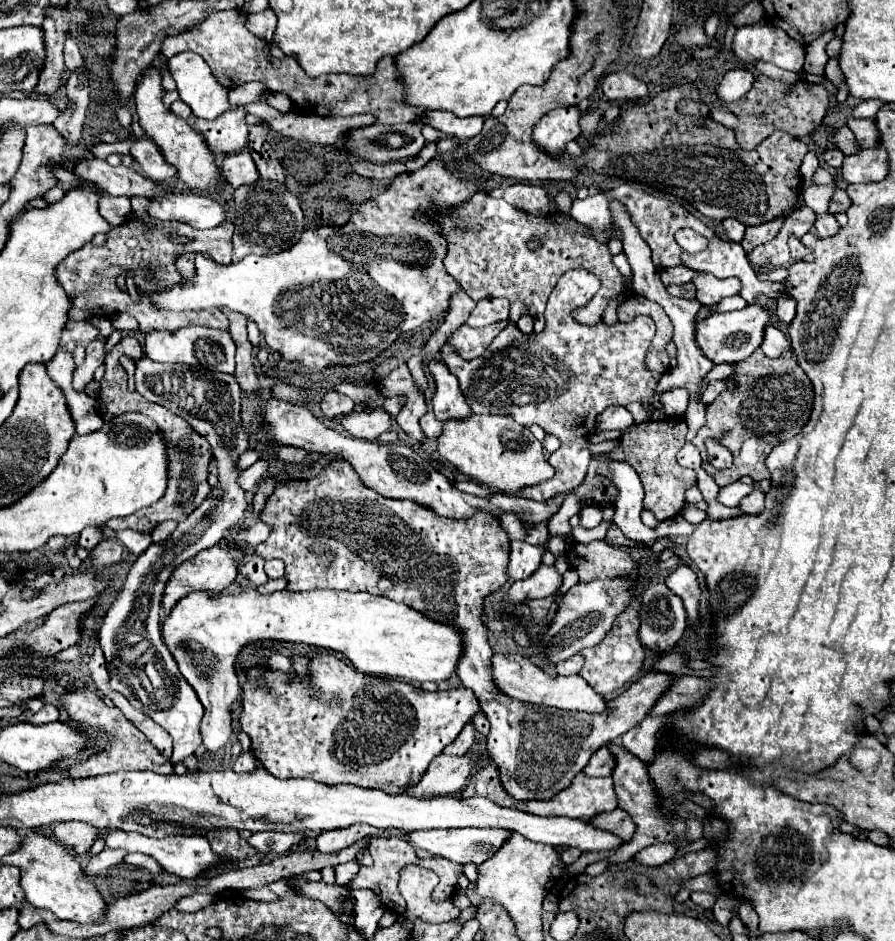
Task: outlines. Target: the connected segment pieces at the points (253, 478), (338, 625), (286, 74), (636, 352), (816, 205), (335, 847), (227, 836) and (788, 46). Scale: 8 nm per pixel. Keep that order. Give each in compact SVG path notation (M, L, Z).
M266 458L258 460L256 464L252 464L248 470L244 470L244 472L240 474L240 478L238 478L238 486L240 486L242 490L250 492L250 490L256 486L256 482L260 480L260 476L266 472L266 468L268 468L268 460L266 460Z
M246 588L238 594L210 594L210 592L192 592L188 596L184 596L182 600L178 600L178 604L172 608L172 612L168 614L168 618L160 624L160 634L162 634L162 640L164 644L168 646L168 650L172 652L174 660L178 662L178 668L182 672L182 676L188 680L188 684L194 688L194 692L198 694L206 714L202 718L202 724L200 724L200 734L204 738L204 746L210 754L220 754L226 744L230 742L230 738L234 736L234 728L232 728L232 706L240 700L242 696L242 686L240 686L240 678L238 678L238 672L236 672L236 662L238 662L238 656L240 652L250 646L250 644L258 644L258 642L268 642L268 640L274 640L274 642L304 642L308 646L316 646L316 648L324 648L324 650L330 650L330 652L338 652L342 656L346 656L356 670L364 672L364 674L372 674L372 676L388 676L388 678L402 678L402 680L408 680L408 682L442 682L446 678L450 678L450 674L456 670L456 662L458 662L458 656L462 652L462 642L460 642L460 632L450 626L450 624L440 624L440 622L434 622L426 616L422 616L420 612L414 612L412 608L404 606L404 604L398 604L390 598L382 598L382 596L374 596L374 594L354 594L354 592L338 592L338 590L310 590L310 592L290 592L290 590L280 590L280 592L272 592L272 594L260 594L256 588Z
M222 10L206 18L202 24L194 26L188 32L178 36L168 36L162 42L162 54L172 58L178 52L190 50L200 54L206 64L212 68L216 80L232 90L246 82L260 82L270 92L284 92L298 112L320 114L320 116L354 116L354 114L372 114L378 124L402 124L422 118L422 110L406 108L402 104L402 84L394 68L394 58L384 56L374 74L368 76L350 76L350 74L324 74L318 78L306 76L300 64L292 56L274 58L266 40L256 38L246 28L248 14L242 10Z
M570 270L560 276L556 288L552 290L546 306L546 328L540 334L522 334L514 324L506 326L488 346L488 350L470 360L462 362L446 344L442 346L442 360L448 364L448 370L458 378L460 388L472 408L474 414L500 414L506 416L524 428L538 424L544 428L548 434L554 434L562 440L562 446L558 452L550 454L548 462L554 466L556 474L552 480L536 484L534 488L526 488L526 492L520 492L518 496L526 496L532 500L548 500L554 498L562 492L574 490L576 486L582 484L588 462L592 460L592 454L588 452L588 434L596 430L596 416L604 412L608 406L628 406L630 402L642 402L642 400L652 400L654 388L658 384L658 376L646 370L644 366L644 356L650 346L650 340L654 338L654 320L650 316L638 316L634 322L628 324L614 324L606 326L604 322L596 326L580 326L572 320L570 312L572 308L584 306L590 302L592 294L600 290L600 280L592 272L586 270Z
M812 184L810 188L804 190L806 206L812 208L816 214L826 214L828 202L830 202L830 196L832 196L834 190L836 190L836 186L816 186L816 184Z
M354 824L350 828L338 828L338 830L322 832L316 838L316 848L318 848L318 852L324 852L324 854L340 852L340 850L350 848L356 840L360 840L366 834L368 834L368 826L366 824Z
M216 828L216 830L208 830L206 838L208 838L210 846L214 848L214 852L220 856L226 856L226 852L232 858L246 858L246 856L254 854L254 848L250 848L248 842L238 836L238 830Z
M766 22L737 28L732 46L734 56L746 64L762 60L794 72L804 66L804 46L792 40L782 28Z

